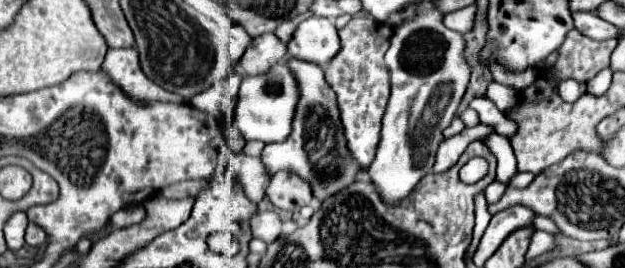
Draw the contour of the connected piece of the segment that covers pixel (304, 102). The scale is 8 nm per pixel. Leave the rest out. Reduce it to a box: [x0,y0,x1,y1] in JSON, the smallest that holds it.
[262,56,360,200]

